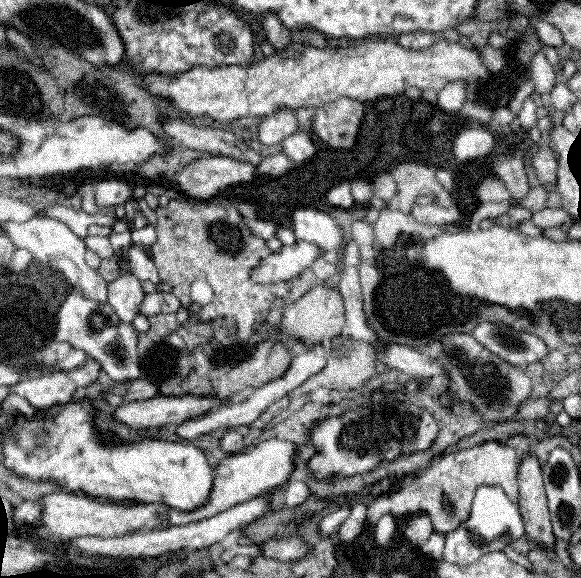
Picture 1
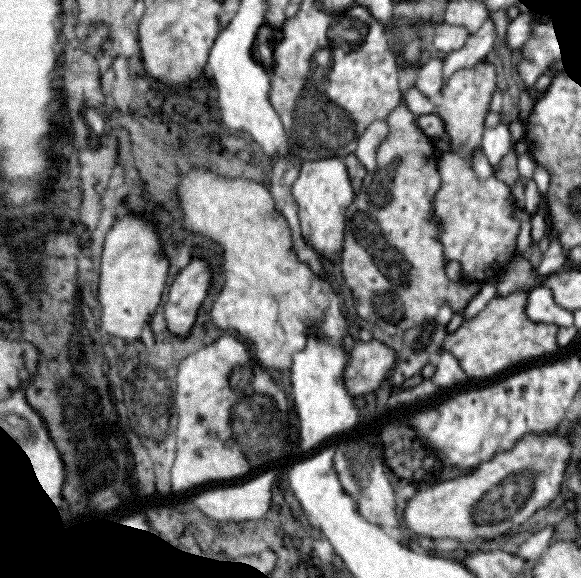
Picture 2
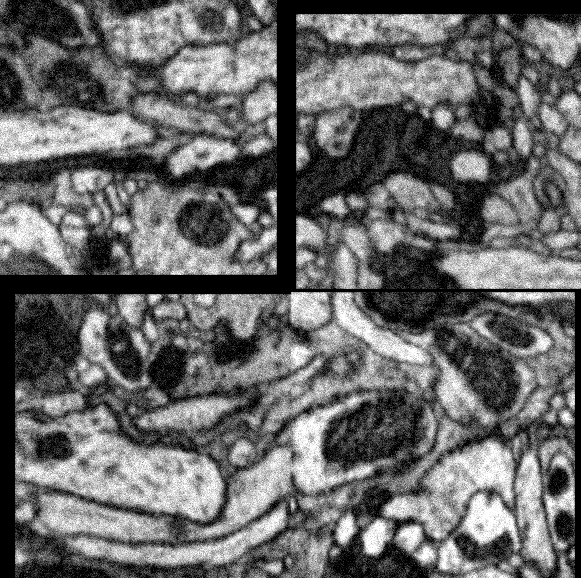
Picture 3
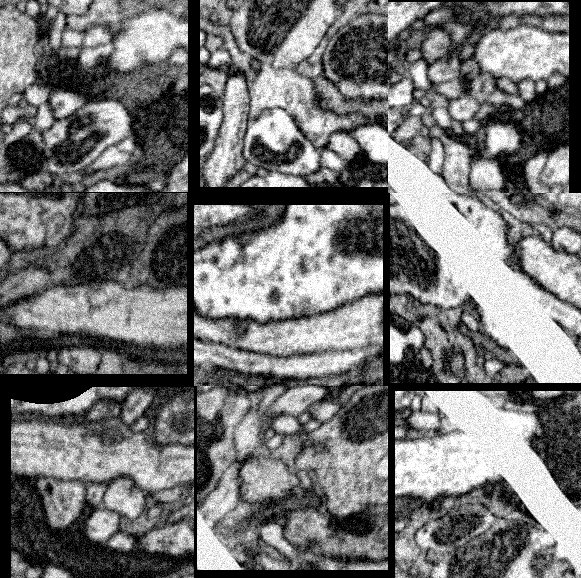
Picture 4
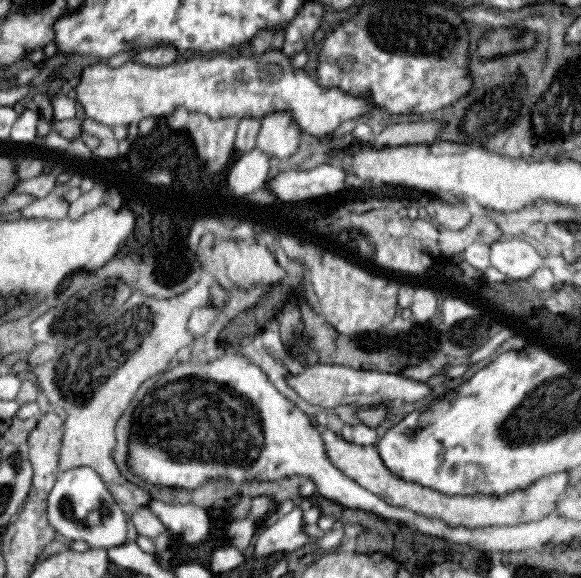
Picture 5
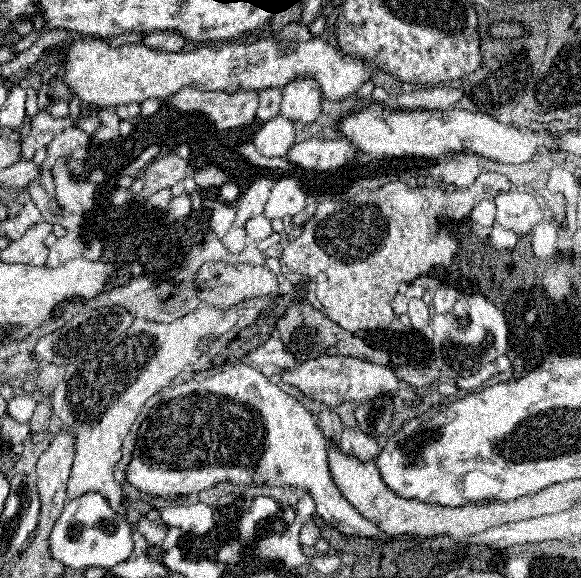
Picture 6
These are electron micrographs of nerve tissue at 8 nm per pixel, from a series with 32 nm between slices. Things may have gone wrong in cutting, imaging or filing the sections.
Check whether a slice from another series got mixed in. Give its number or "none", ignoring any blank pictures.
2

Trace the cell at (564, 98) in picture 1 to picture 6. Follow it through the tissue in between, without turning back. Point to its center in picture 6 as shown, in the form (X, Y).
(12, 115)

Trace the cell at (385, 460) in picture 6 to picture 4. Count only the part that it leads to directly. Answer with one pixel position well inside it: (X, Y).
(332, 244)

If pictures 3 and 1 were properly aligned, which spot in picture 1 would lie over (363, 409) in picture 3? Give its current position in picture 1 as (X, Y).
(370, 414)

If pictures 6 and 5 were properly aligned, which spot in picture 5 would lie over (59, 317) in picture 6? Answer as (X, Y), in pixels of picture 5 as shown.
(64, 287)

